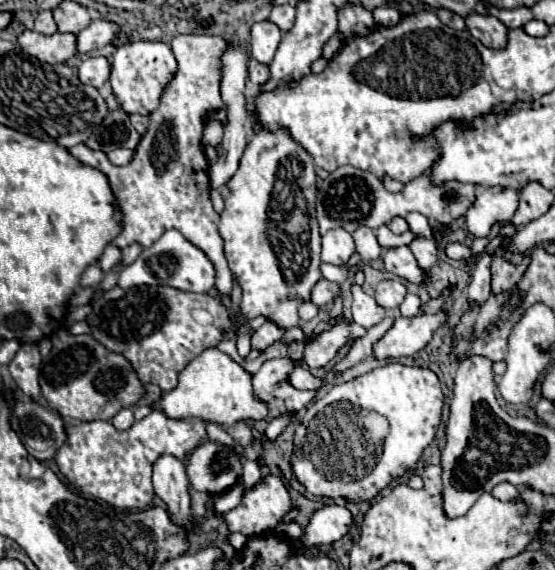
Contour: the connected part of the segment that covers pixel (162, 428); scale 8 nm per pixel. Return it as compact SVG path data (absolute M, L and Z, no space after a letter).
M152 410L144 420L136 422L130 430L118 432L110 422L68 422L68 440L58 450L56 462L68 482L84 494L100 498L114 508L144 510L152 504L152 464L160 454L184 458L200 440L206 438L206 428L200 418L172 420L160 410Z

